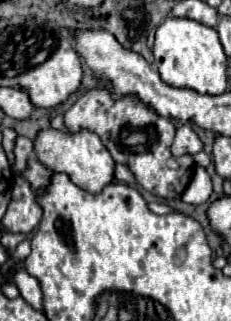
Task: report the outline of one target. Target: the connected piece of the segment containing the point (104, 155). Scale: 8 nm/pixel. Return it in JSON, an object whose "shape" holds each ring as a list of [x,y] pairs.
{"shape":[[[46,129],[40,131],[36,141],[36,155],[42,165],[48,169],[68,173],[68,177],[82,189],[90,193],[100,193],[106,185],[112,183],[114,179],[114,159],[110,157],[108,149],[104,149],[100,137],[92,131],[80,131],[80,133],[68,133],[68,131],[56,131],[56,129]]]}

